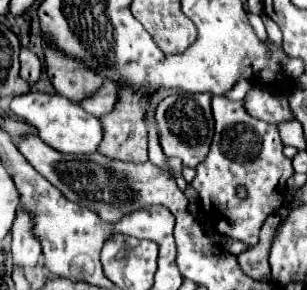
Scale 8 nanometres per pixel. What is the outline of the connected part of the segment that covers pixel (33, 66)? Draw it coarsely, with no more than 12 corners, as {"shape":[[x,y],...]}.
{"shape":[[30,50],[20,52],[20,76],[34,84],[42,64]]}

